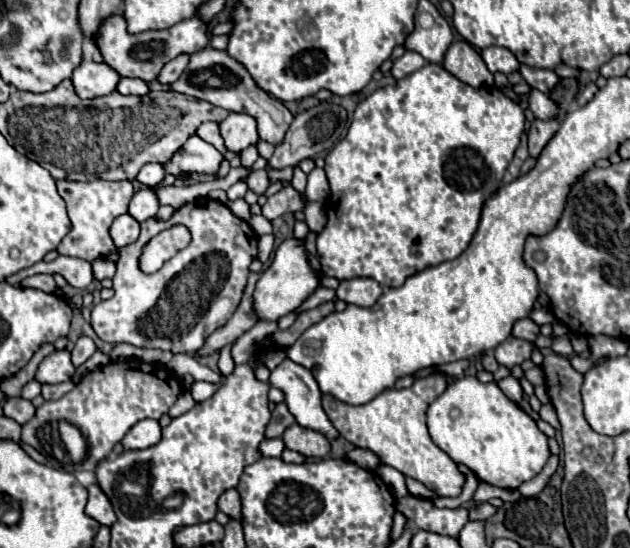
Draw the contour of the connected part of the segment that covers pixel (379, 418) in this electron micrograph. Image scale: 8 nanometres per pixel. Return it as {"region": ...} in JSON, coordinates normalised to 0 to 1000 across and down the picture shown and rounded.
{"region":[[[698,679],[663,690],[651,708],[616,708],[594,730],[571,741],[556,741],[524,719],[511,719],[511,741],[540,796],[546,796],[565,818],[594,825],[610,850],[629,854],[644,872],[670,880],[676,891],[689,894],[698,905],[727,905],[733,898],[737,869],[727,861],[714,832],[686,807],[676,781],[676,745],[692,723],[708,712],[708,704],[711,690]]]}

